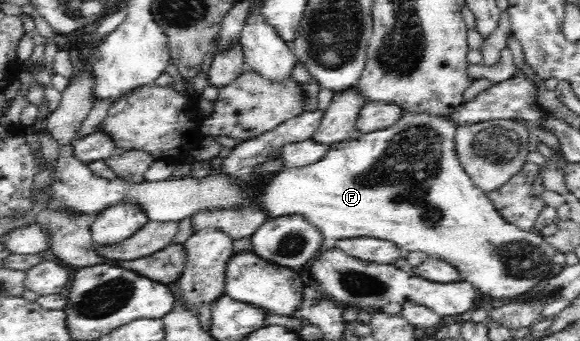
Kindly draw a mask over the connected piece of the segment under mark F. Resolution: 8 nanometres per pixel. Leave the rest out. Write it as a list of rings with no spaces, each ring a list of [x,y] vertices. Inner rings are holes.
[[[89,63],[88,67],[85,68],[63,91],[62,98],[58,104],[58,107],[48,115],[47,120],[47,129],[52,134],[52,136],[58,141],[59,144],[63,145],[62,150],[60,151],[57,163],[54,164],[53,169],[51,169],[51,185],[47,185],[45,189],[41,189],[39,193],[35,191],[30,191],[30,193],[24,198],[30,206],[28,209],[31,209],[34,205],[43,205],[46,210],[55,210],[55,212],[65,212],[65,214],[71,214],[71,216],[87,216],[91,218],[91,223],[94,219],[101,215],[101,213],[106,212],[107,209],[111,209],[117,205],[133,205],[137,206],[148,221],[157,222],[160,224],[167,224],[170,222],[179,222],[185,221],[185,219],[191,219],[195,215],[202,214],[203,212],[218,212],[221,210],[259,210],[266,220],[277,219],[278,217],[285,216],[299,216],[303,218],[305,224],[311,225],[311,228],[315,229],[315,232],[319,232],[319,237],[321,237],[323,248],[329,249],[331,247],[336,247],[339,241],[349,241],[356,240],[361,238],[373,238],[383,241],[389,241],[395,244],[403,255],[413,252],[423,252],[427,254],[430,258],[439,258],[440,260],[447,261],[451,265],[454,265],[462,275],[462,278],[465,282],[472,283],[479,291],[479,293],[487,294],[494,297],[497,301],[503,298],[517,297],[519,295],[524,295],[527,291],[530,291],[532,287],[535,287],[539,281],[549,278],[557,270],[553,257],[557,250],[544,238],[539,235],[537,231],[523,231],[517,226],[507,223],[505,218],[502,216],[501,212],[495,208],[495,205],[491,202],[491,199],[481,191],[474,184],[474,181],[470,178],[470,175],[466,172],[466,169],[463,167],[462,161],[459,159],[457,150],[456,150],[456,133],[460,128],[460,123],[453,119],[450,116],[444,115],[435,115],[433,113],[413,113],[402,112],[397,121],[393,125],[385,127],[385,129],[379,129],[372,131],[371,133],[364,133],[359,138],[350,139],[341,141],[339,143],[330,145],[328,150],[323,153],[323,157],[319,158],[319,161],[311,163],[311,165],[304,165],[303,167],[298,168],[288,168],[281,167],[271,171],[269,177],[259,177],[255,183],[252,181],[244,181],[240,177],[235,177],[226,171],[220,169],[219,171],[211,170],[205,177],[195,177],[191,172],[188,175],[183,175],[179,179],[166,179],[165,181],[129,181],[128,179],[123,179],[122,177],[115,177],[113,179],[103,179],[97,177],[95,172],[89,169],[89,166],[85,166],[75,160],[73,157],[73,145],[77,141],[75,139],[75,133],[79,129],[79,123],[87,117],[89,110],[91,109],[91,78],[89,78]]]

